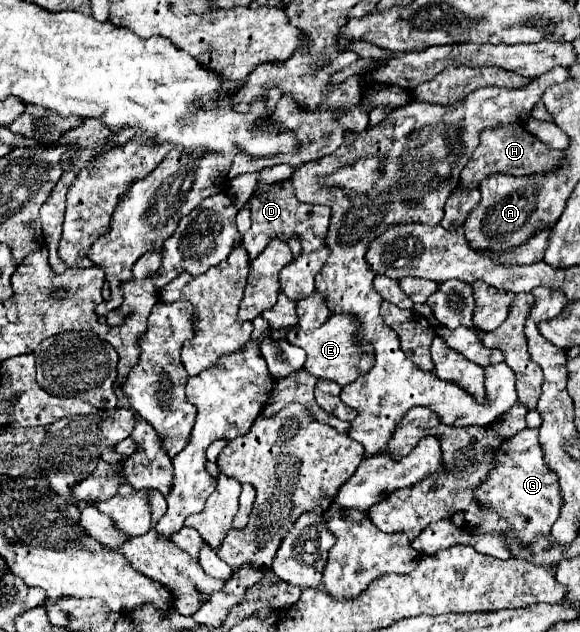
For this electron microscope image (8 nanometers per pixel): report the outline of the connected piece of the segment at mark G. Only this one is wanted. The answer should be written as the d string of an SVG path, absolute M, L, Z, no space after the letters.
M525 428L513 438L503 440L495 458L495 468L489 472L487 482L475 490L475 498L481 506L499 512L499 516L511 524L521 544L529 544L533 538L549 534L551 526L559 518L563 496L557 474L547 466L543 458L539 428Z

